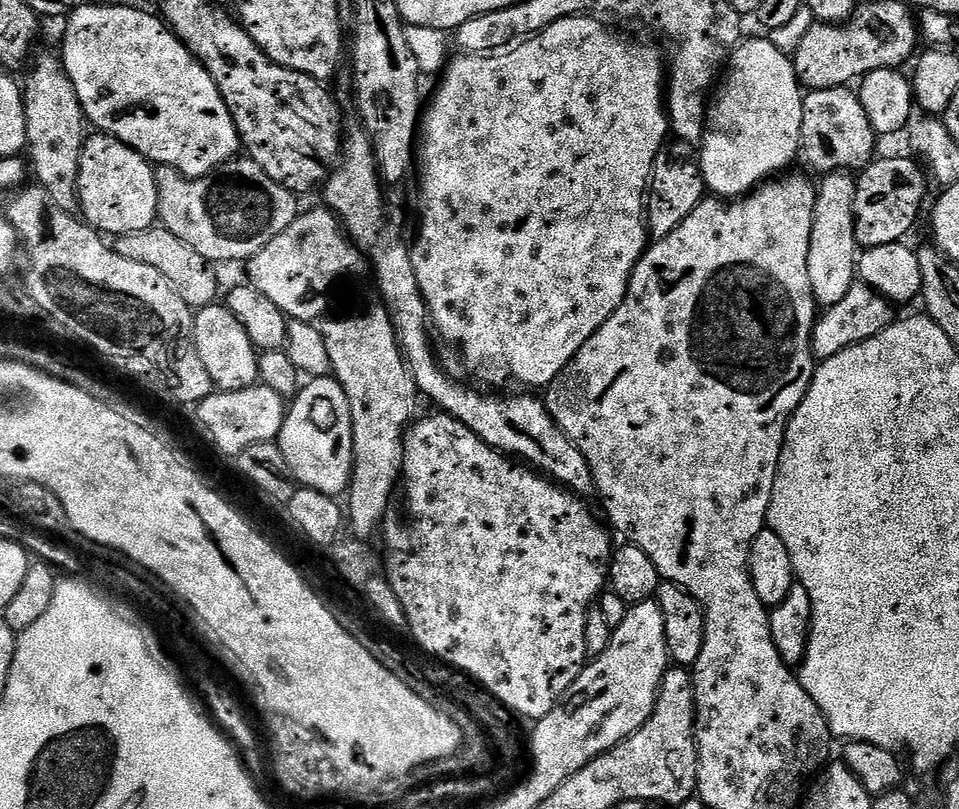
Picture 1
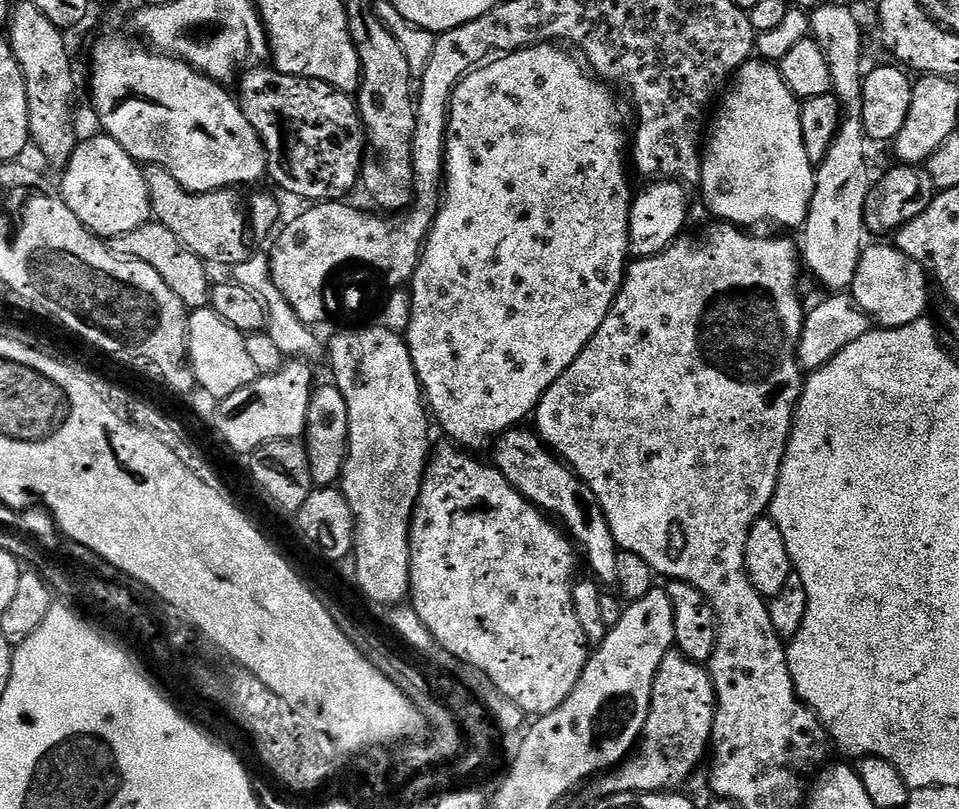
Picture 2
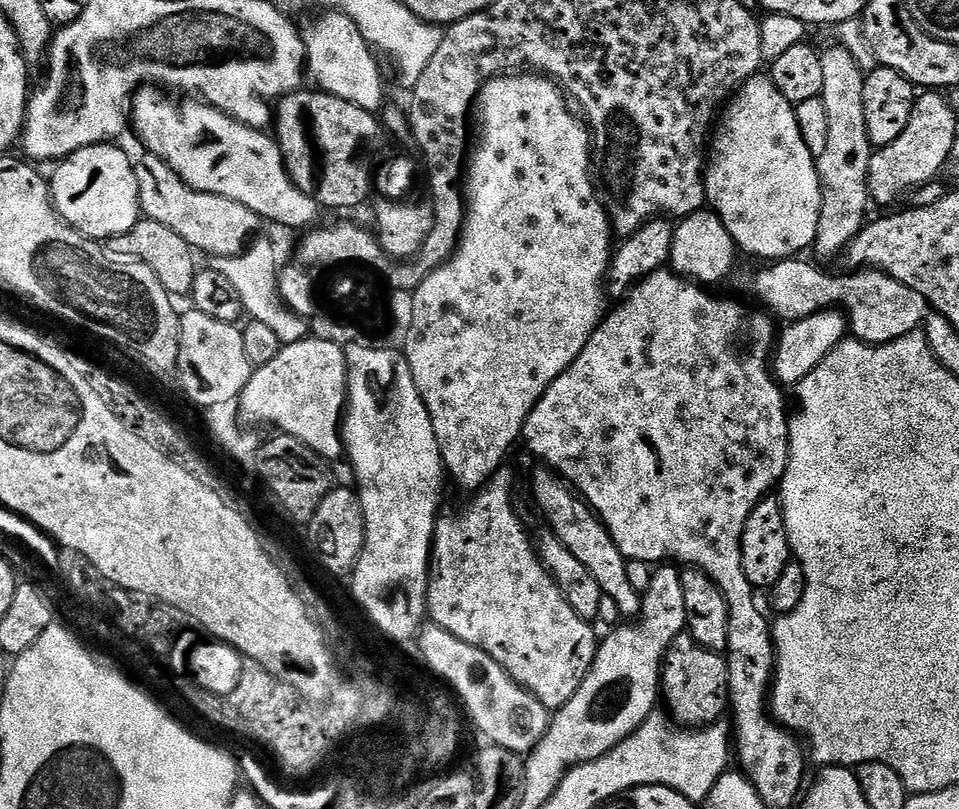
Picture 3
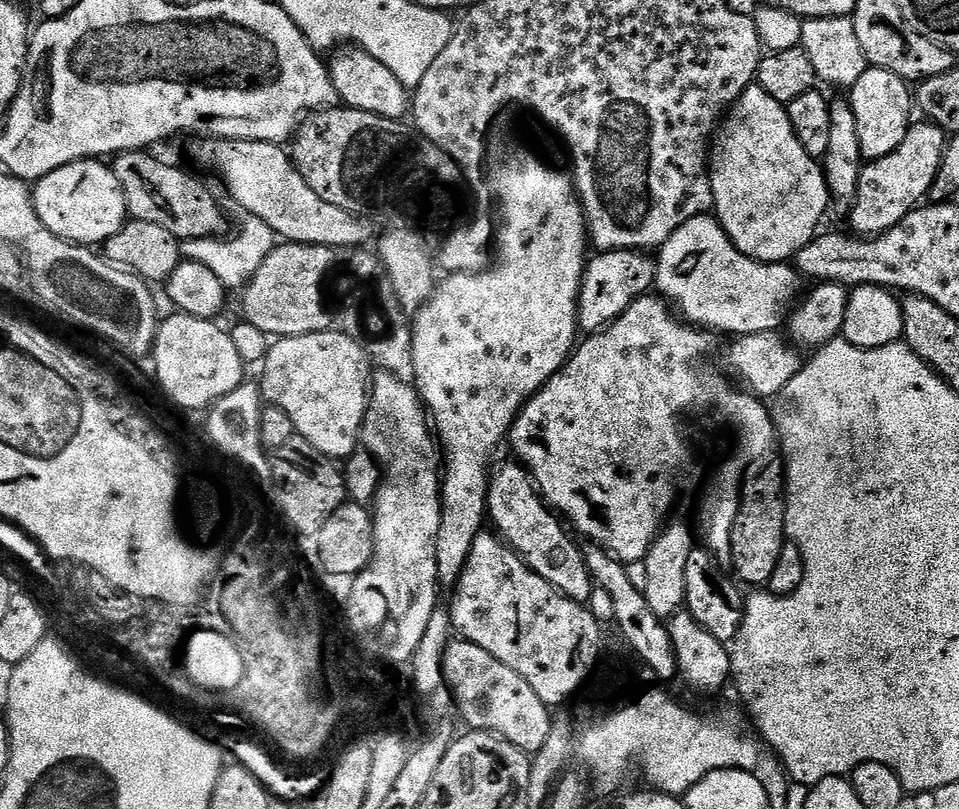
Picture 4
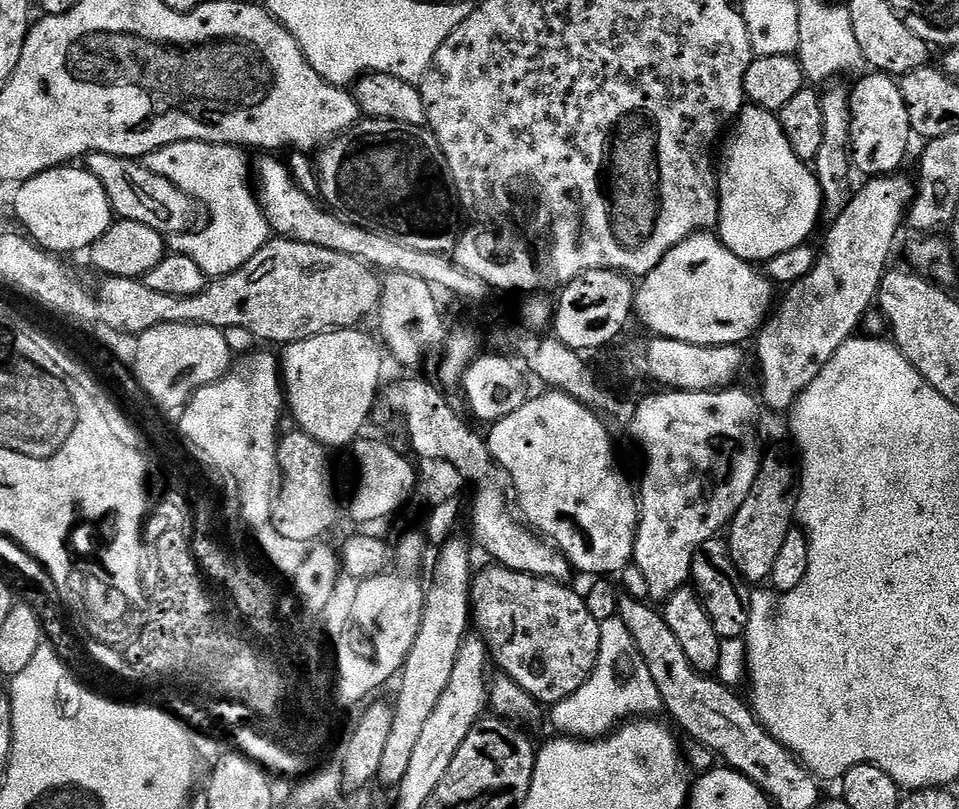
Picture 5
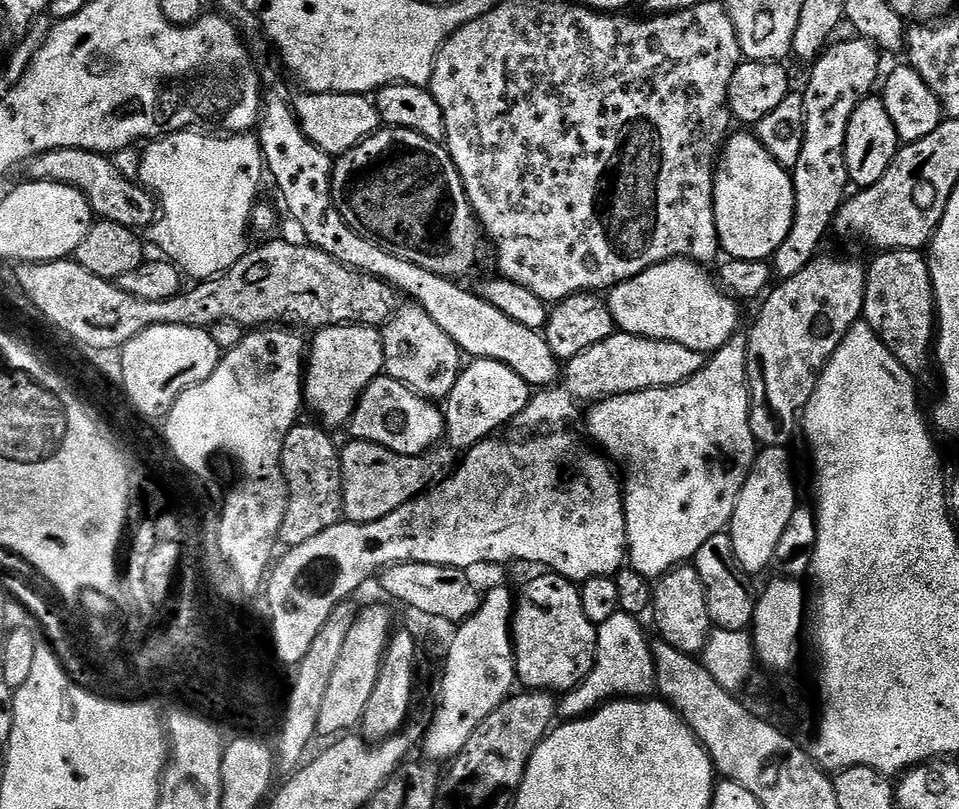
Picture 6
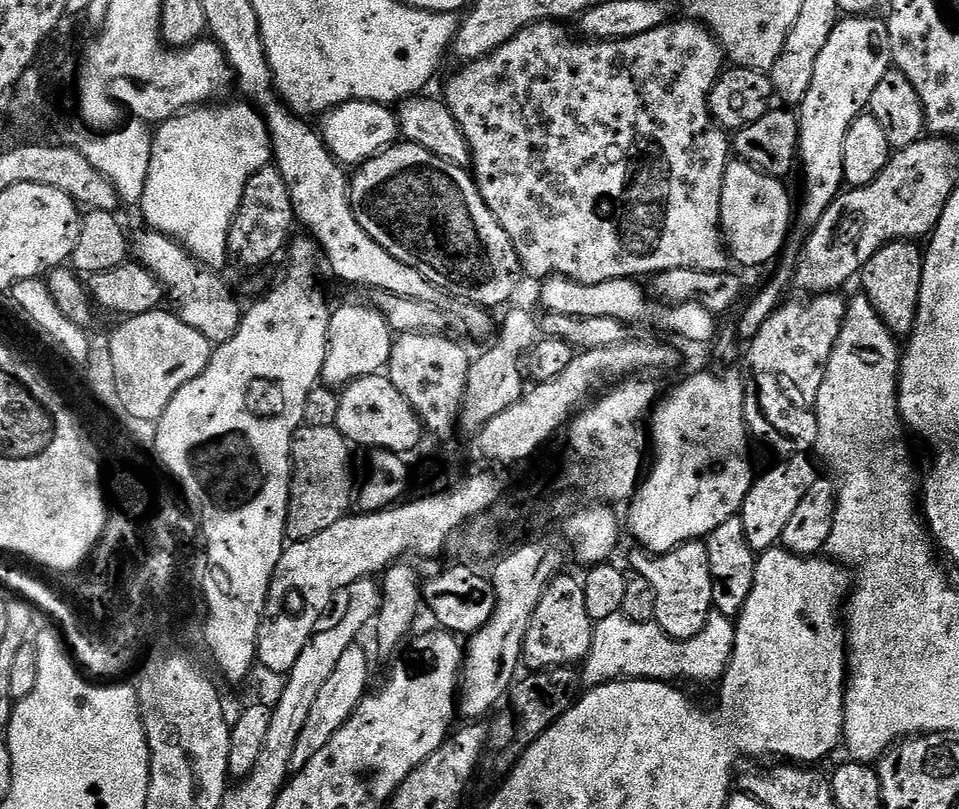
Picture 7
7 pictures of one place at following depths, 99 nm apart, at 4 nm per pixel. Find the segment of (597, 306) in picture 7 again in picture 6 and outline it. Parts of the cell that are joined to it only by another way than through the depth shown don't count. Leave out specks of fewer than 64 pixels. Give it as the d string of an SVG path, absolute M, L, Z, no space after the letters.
M677 258L617 284L606 296L617 329L651 340L681 344L695 352L716 352L731 336L737 335L741 305L704 268L707 267L703 263Z

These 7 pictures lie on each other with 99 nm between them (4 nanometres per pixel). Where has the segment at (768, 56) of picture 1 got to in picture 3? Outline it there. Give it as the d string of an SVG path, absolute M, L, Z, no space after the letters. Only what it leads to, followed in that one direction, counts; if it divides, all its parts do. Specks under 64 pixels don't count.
M757 74L736 89L719 113L718 123L710 136L704 169L704 195L711 211L720 217L741 253L749 252L752 256L761 256L764 262L775 262L799 257L815 245L822 210L816 162L817 157L812 156L810 150L806 150L806 142L802 142L795 107L782 98L782 90L774 86L771 75Z

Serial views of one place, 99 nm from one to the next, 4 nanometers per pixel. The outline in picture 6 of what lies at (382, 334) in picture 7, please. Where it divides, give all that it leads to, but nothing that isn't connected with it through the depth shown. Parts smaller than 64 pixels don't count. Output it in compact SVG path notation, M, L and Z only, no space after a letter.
M341 324L321 328L313 336L306 360L305 403L324 417L323 423L329 429L345 427L352 419L361 393L374 377L383 373L383 335L379 329L368 325Z

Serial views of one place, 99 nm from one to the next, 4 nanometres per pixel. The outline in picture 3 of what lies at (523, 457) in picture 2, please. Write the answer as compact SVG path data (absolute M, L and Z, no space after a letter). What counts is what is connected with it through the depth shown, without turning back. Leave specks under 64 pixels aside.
M537 467L537 472L532 476L532 500L536 503L538 511L544 515L547 527L563 542L566 550L590 570L590 574L598 586L602 586L604 595L610 597L618 606L621 617L636 618L640 614L642 594L630 586L626 575L628 561L618 550L614 538L600 522L600 517L584 503L583 499L561 477L550 471L547 467Z

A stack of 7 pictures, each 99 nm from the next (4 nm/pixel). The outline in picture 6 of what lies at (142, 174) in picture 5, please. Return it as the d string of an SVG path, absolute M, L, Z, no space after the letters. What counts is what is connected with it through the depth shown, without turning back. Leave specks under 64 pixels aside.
M59 148L38 154L23 165L28 180L57 180L59 184L75 184L92 201L92 211L99 219L118 222L118 226L144 230L158 215L158 201L149 189L129 178L116 165L115 159L103 152L81 148Z

